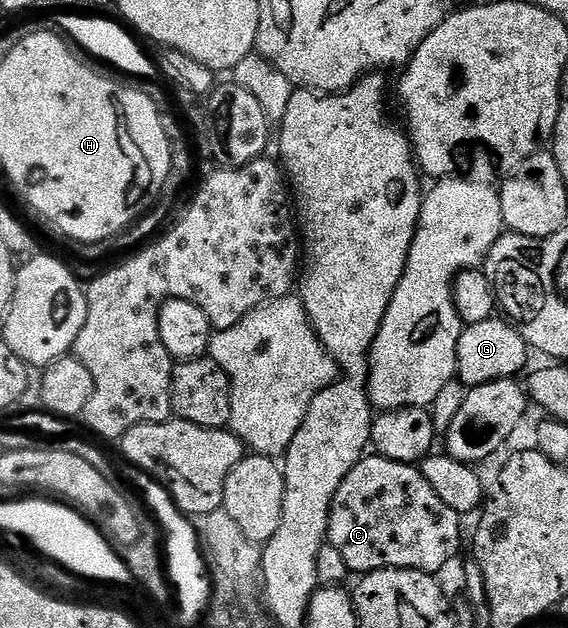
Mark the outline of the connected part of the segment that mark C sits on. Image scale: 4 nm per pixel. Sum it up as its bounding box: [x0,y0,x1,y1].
[327,453,461,576]

